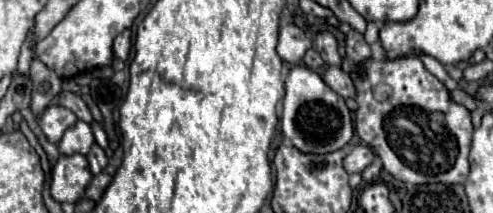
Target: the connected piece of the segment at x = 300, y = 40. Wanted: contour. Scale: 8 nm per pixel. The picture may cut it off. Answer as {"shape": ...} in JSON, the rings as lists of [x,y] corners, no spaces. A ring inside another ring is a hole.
{"shape":[[[287,24],[279,30],[277,54],[289,64],[301,64],[305,52],[311,48],[311,40],[295,24]]]}

